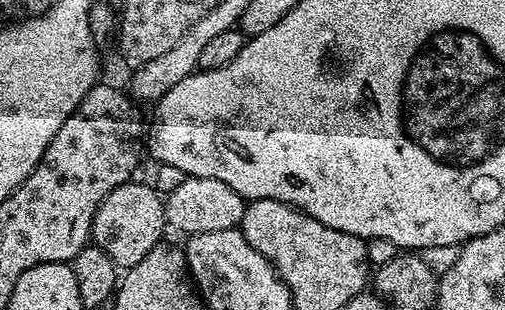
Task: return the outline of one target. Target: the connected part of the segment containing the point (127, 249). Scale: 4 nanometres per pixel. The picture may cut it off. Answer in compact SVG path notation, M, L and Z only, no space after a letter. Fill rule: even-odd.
M130 180L112 190L99 204L93 221L92 241L103 248L107 256L111 256L118 268L139 264L139 260L143 260L143 256L147 256L147 252L151 252L151 248L162 241L164 234L161 233L167 230L162 195L148 181L137 181Z

